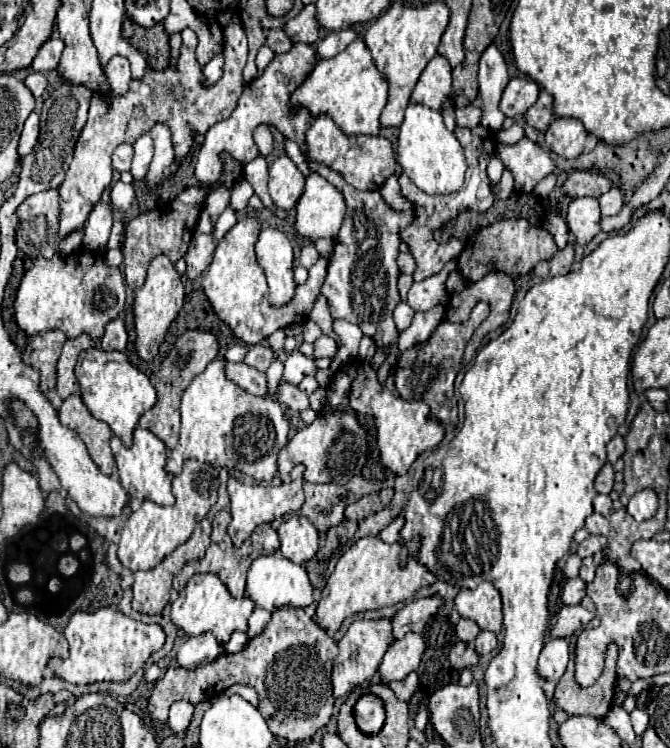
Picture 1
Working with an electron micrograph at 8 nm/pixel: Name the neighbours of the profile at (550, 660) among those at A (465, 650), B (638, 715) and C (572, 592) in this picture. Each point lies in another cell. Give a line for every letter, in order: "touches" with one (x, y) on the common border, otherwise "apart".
A: apart
B: apart
C: apart

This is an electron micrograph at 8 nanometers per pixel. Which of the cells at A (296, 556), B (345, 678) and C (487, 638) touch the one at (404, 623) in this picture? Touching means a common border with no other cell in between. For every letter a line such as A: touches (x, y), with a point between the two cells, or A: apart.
A: apart
B: touches (391, 630)
C: apart

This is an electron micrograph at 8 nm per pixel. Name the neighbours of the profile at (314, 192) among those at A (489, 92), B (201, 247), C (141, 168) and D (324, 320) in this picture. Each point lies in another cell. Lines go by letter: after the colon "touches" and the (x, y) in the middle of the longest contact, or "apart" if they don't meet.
A: apart
B: apart
C: apart
D: apart

